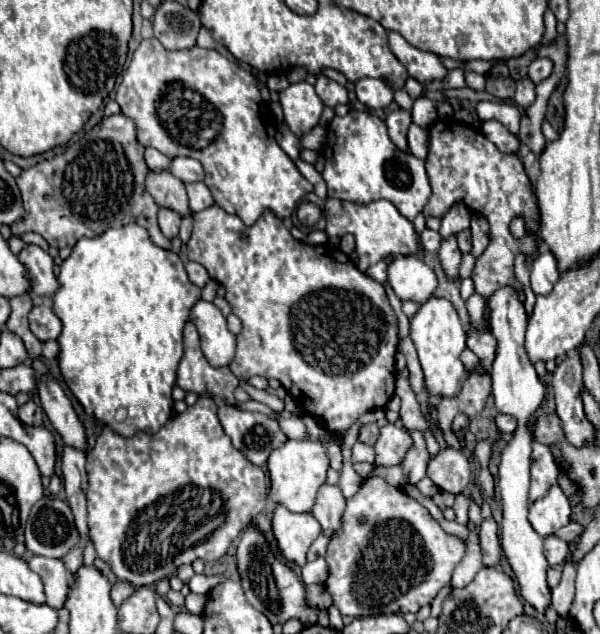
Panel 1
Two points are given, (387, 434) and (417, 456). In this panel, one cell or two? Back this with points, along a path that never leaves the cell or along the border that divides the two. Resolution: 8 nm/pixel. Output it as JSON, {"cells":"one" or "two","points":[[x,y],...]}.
{"cells":"two","points":[[401,465],[402,461],[404,461],[405,459],[406,453],[408,453],[408,451],[413,447],[413,439],[410,435],[410,432]]}

